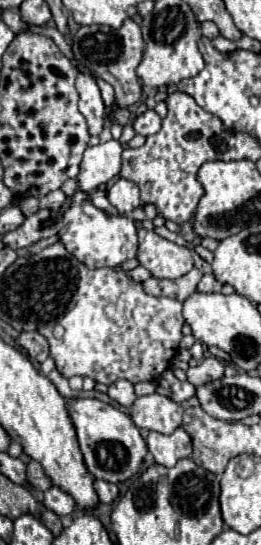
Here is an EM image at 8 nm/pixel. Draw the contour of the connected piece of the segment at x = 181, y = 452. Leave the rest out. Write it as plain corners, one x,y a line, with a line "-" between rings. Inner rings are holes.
183,427
175,429
171,435
149,431
147,447
155,457
155,461
165,467
173,467
179,459
185,459
191,455
191,439

